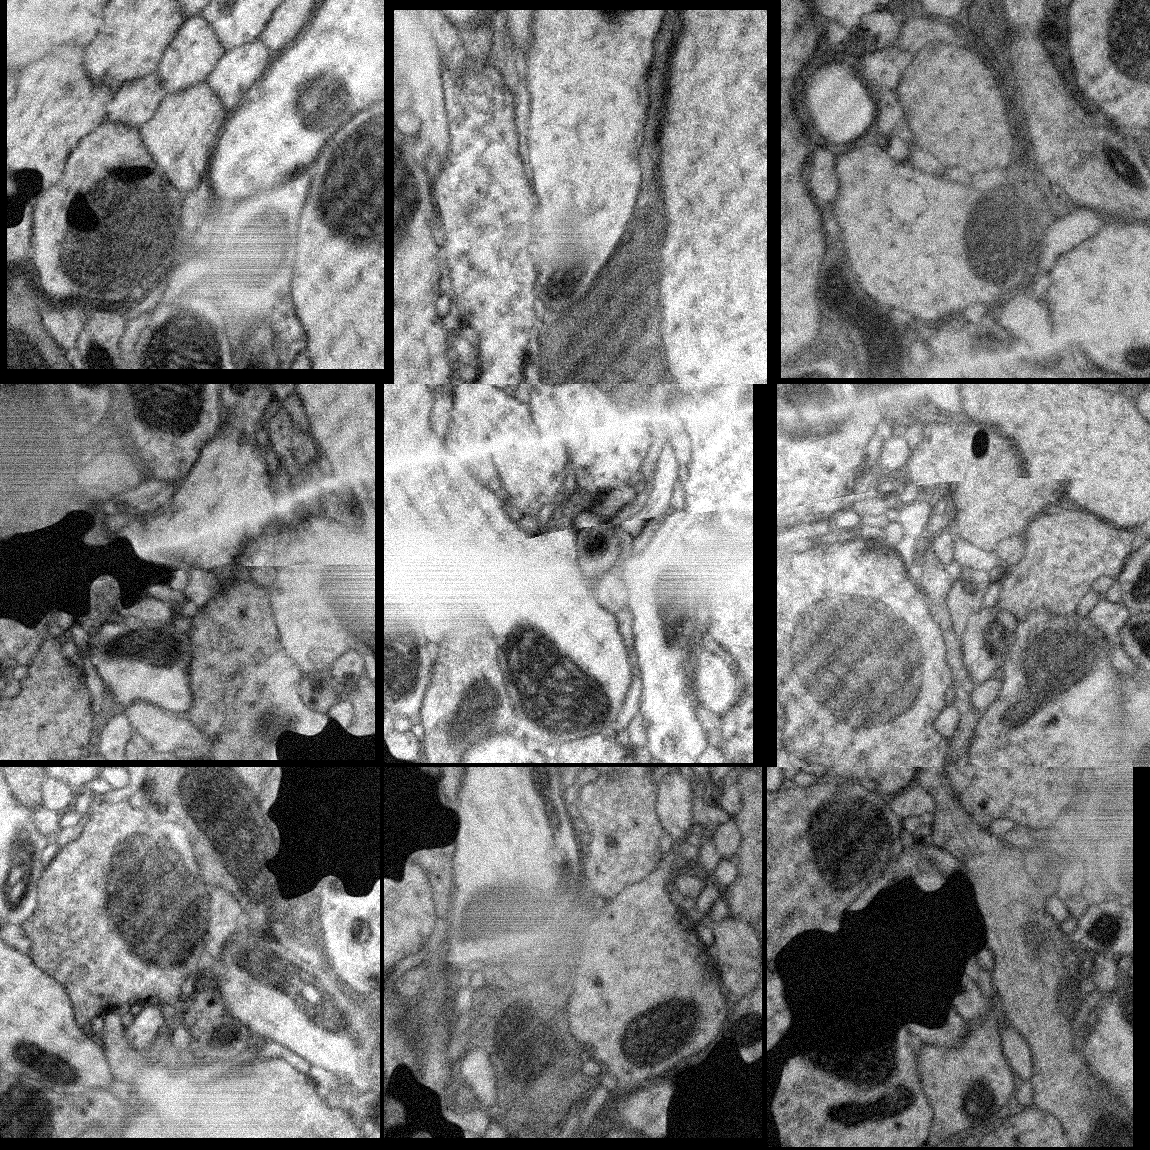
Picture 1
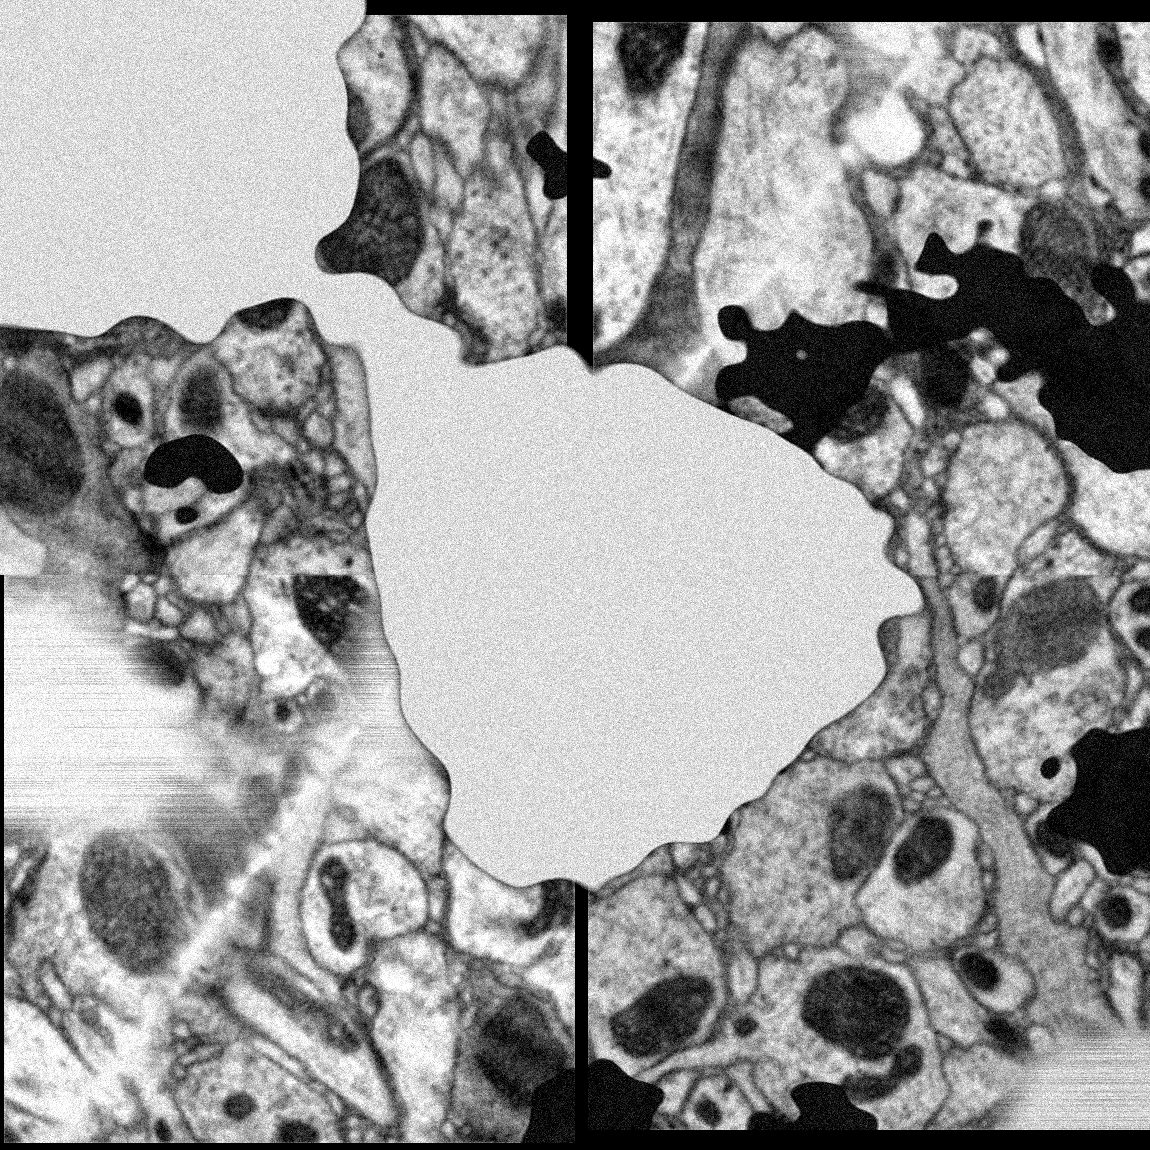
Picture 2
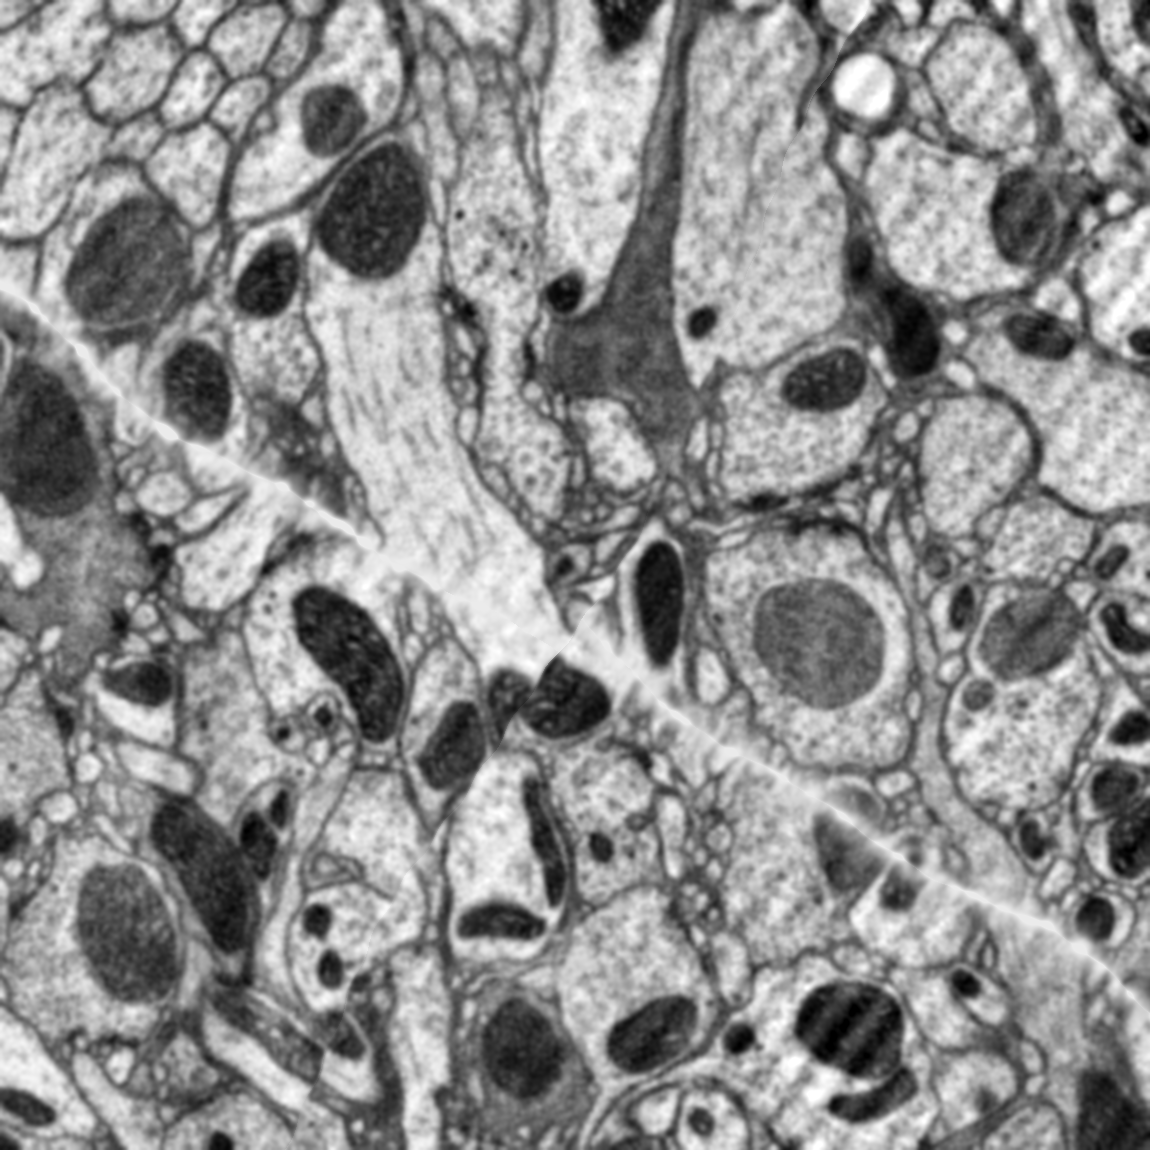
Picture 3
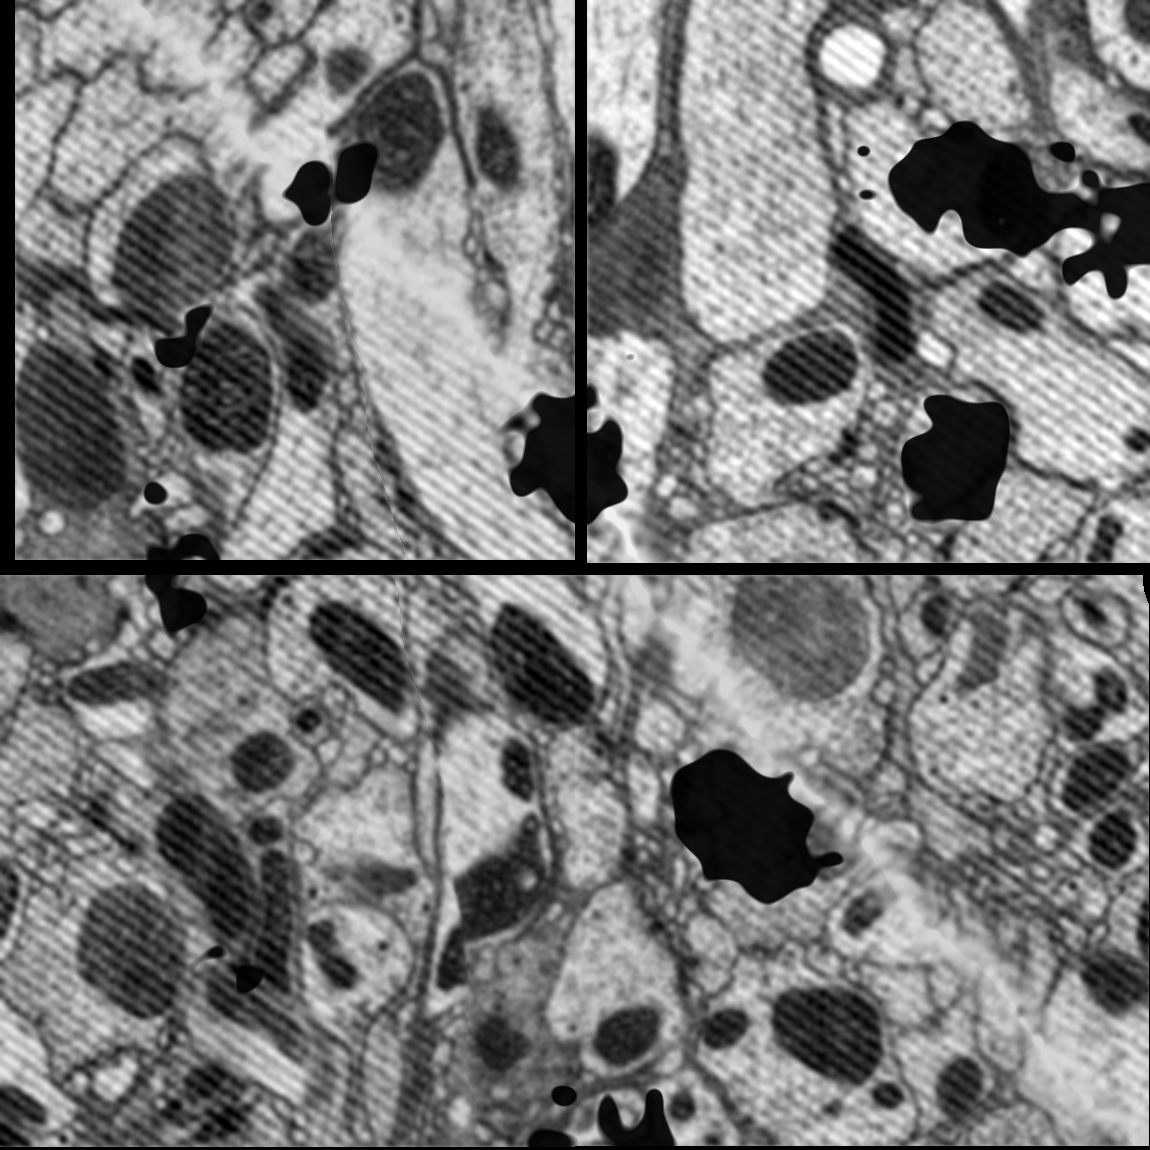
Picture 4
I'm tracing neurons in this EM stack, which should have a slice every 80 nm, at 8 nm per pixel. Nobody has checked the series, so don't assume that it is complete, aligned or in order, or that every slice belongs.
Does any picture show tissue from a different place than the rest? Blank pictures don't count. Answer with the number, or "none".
none

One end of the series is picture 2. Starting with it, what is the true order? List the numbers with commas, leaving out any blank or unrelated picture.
2, 3, 1, 4

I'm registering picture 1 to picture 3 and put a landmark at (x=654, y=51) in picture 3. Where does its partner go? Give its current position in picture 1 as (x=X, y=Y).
(x=648, y=52)

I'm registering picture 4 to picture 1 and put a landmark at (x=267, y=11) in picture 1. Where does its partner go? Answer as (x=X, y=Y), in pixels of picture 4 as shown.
(x=302, y=17)

